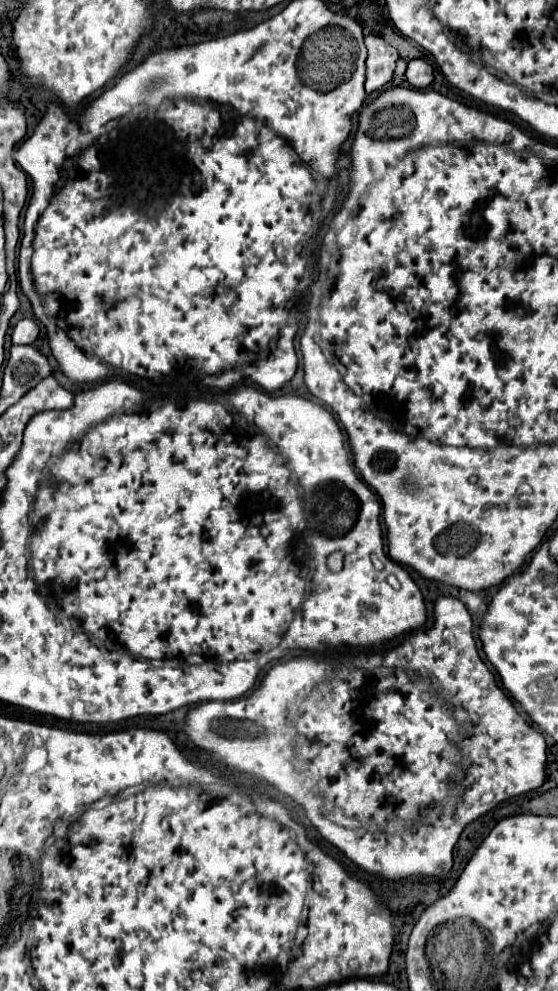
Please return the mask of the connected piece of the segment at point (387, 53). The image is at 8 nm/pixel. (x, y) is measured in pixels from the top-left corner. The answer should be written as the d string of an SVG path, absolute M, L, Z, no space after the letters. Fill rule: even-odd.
M366 35L368 59L366 59L366 93L380 91L394 75L398 53L382 37Z

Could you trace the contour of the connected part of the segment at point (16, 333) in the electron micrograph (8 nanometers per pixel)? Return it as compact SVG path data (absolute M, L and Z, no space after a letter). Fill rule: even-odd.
M20 319L14 325L10 339L12 339L14 345L30 345L30 343L36 341L38 333L40 333L40 329L38 329L38 325L32 319Z

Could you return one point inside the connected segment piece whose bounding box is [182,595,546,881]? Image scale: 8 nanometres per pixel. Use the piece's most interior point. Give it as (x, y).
(374, 741)

